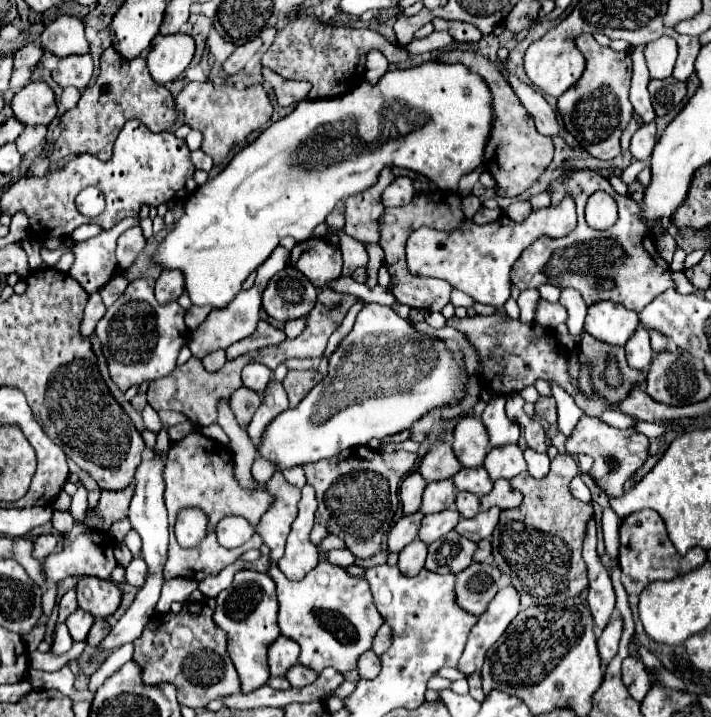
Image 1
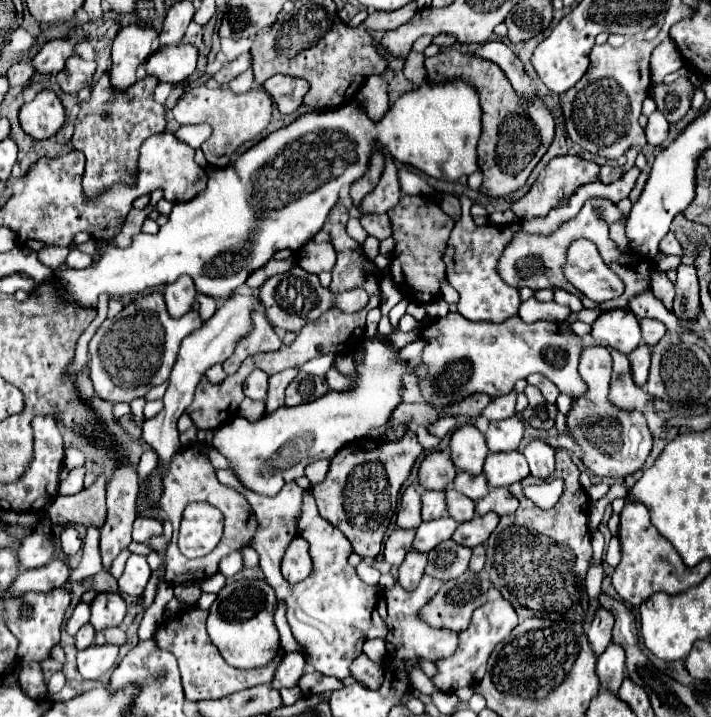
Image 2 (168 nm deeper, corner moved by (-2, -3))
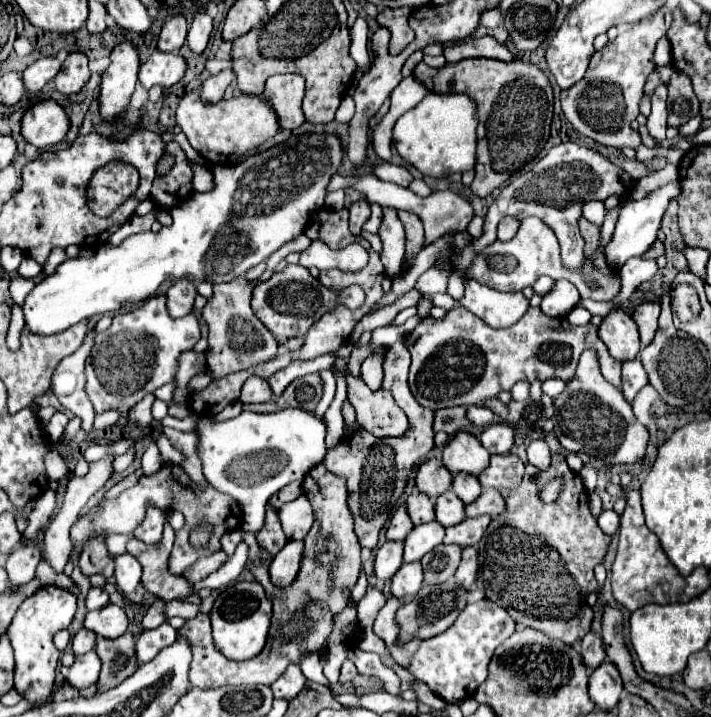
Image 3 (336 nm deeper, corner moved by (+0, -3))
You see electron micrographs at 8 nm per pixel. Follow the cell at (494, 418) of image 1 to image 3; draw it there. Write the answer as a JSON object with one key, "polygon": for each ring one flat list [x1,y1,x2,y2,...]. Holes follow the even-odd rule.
{"polygon":[[505,422,491,424,483,430,481,434,481,444,491,452,491,454,507,454,513,446,513,428,507,426]]}

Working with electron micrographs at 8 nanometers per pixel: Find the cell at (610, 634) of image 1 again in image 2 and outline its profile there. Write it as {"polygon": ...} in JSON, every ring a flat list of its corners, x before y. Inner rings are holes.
{"polygon":[[611,642,607,650,597,658,597,676,601,688,617,694,625,676,623,672,625,672,625,650,617,642]]}

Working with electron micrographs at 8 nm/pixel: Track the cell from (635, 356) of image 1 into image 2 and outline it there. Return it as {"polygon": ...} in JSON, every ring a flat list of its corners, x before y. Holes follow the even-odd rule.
{"polygon":[[639,344,631,354,629,354,629,362,631,362,631,376,633,380,643,386,647,382,647,374,649,374,649,362,651,362,651,346,647,344]]}

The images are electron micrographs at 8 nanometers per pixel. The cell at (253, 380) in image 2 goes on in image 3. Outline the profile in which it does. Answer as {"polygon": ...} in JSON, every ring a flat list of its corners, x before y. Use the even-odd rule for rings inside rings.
{"polygon":[[251,376,241,392,241,402,249,404,249,402,269,402,273,398,269,382,259,378,259,376]]}

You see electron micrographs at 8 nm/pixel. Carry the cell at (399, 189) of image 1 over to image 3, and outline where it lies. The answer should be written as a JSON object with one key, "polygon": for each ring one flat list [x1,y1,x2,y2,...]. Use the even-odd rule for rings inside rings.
{"polygon":[[359,200,359,202,353,202,351,208,349,208,349,230,351,234,359,236,361,234,361,226,367,222,371,210,369,210,369,202,367,200]]}

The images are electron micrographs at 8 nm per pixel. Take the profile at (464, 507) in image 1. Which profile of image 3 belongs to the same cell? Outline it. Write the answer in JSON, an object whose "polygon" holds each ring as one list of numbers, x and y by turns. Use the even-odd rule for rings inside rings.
{"polygon":[[447,490,435,500,435,520,441,526,455,526,465,518,465,504,455,498,453,490]]}

